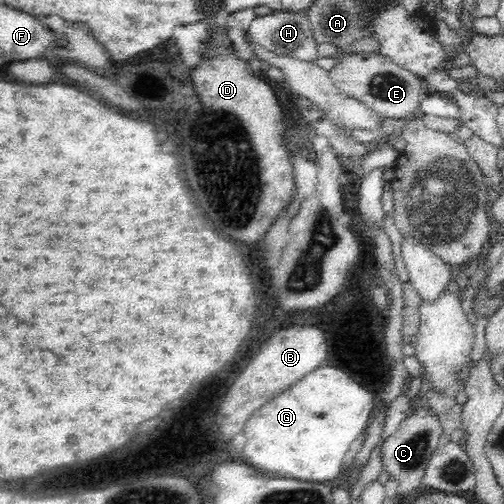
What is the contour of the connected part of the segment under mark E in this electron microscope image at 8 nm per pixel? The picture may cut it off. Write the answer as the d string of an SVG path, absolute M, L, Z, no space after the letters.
M358 52L356 54L349 54L348 56L341 57L341 59L341 64L329 72L330 77L332 78L333 83L352 99L362 102L372 112L376 112L378 115L395 119L405 118L412 112L419 112L421 101L426 95L426 86L424 82L419 79L417 74L401 68L398 63L394 63L390 57L382 55L382 53Z

